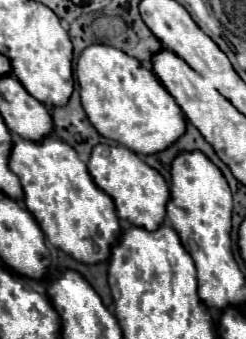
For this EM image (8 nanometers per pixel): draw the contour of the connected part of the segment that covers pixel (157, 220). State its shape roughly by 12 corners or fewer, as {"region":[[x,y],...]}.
{"region":[[97,145],[85,165],[121,219],[155,231],[169,187],[123,145]]}

